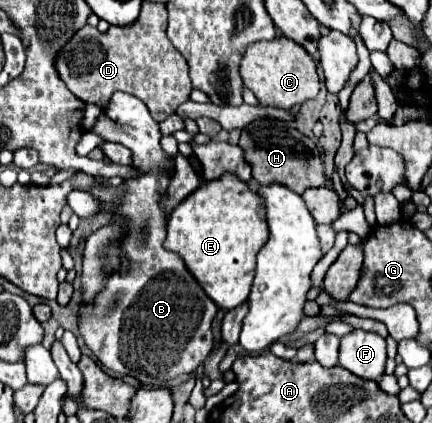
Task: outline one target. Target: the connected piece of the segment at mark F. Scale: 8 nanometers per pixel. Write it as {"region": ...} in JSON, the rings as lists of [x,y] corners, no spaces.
{"region":[[[354,329],[340,339],[340,365],[366,381],[378,381],[386,367],[386,341],[376,333]]]}

